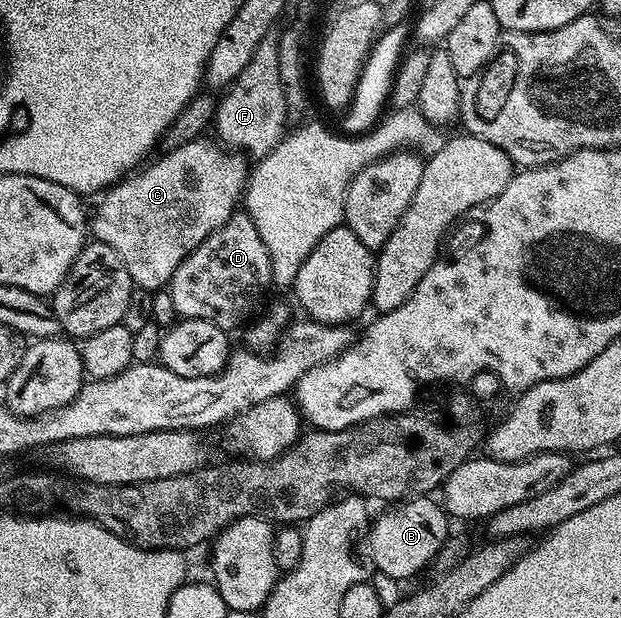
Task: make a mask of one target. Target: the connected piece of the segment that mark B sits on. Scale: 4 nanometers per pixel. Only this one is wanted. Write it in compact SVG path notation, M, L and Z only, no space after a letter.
M430 495L413 496L410 500L392 503L380 516L374 517L369 529L369 551L375 571L406 582L410 576L426 569L441 550L449 535L449 517L440 501Z

